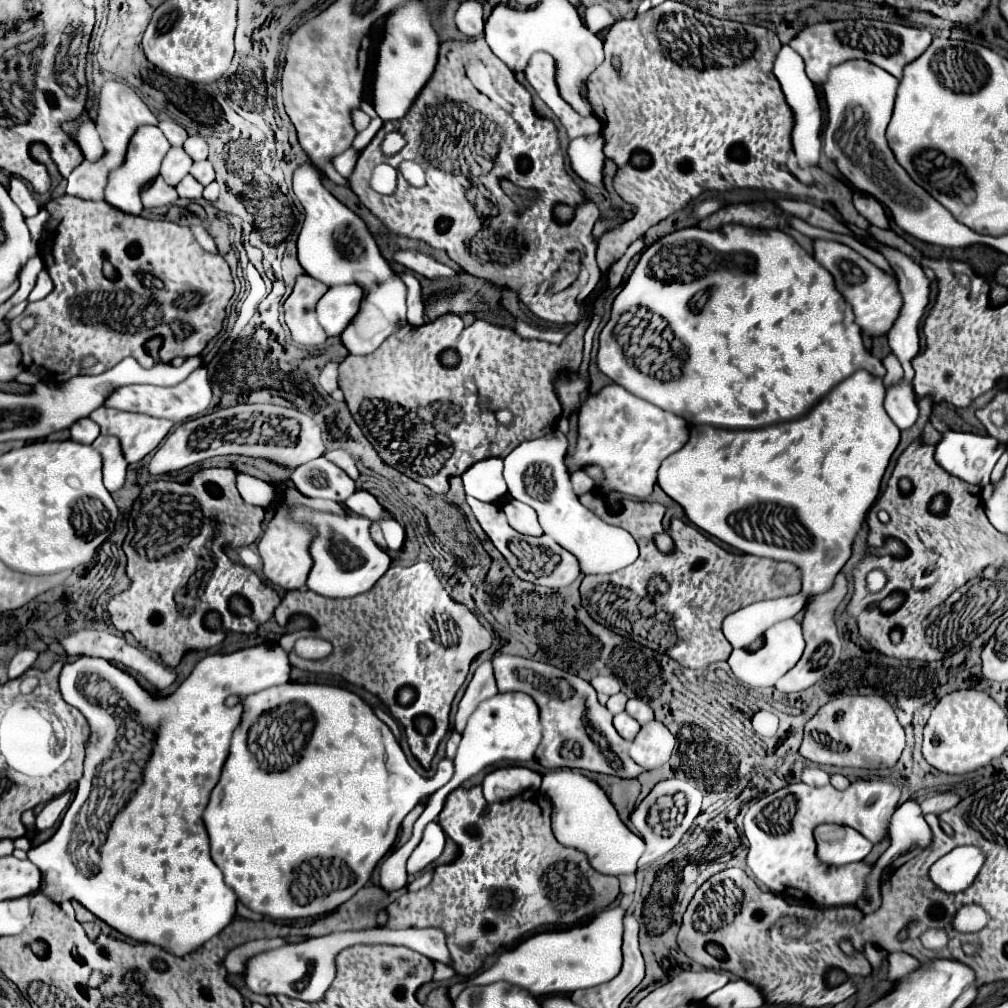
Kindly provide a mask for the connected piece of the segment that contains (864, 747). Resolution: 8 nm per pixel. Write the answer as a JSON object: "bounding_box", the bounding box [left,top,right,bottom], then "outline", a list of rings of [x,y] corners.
{"bounding_box":[800,696,904,768],"outline":[[[844,696],[822,706],[804,726],[800,754],[814,764],[850,768],[892,768],[904,750],[904,728],[880,696]]]}

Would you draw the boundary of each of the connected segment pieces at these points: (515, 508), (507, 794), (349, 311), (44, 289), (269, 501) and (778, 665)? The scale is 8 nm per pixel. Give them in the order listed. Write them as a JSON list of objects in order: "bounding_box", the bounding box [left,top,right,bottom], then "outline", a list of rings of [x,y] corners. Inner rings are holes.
[{"bounding_box":[504,500,542,536],"outline":[[[508,500],[504,504],[504,514],[514,530],[528,536],[542,536],[542,526],[538,524],[536,510],[518,500]]]},{"bounding_box":[488,766,542,802],"outline":[[[510,766],[504,768],[504,788],[492,788],[492,796],[488,796],[488,802],[500,802],[500,800],[508,800],[532,786],[540,786],[542,776],[534,770],[528,768],[520,768],[520,766]]]},{"bounding_box":[316,286,360,338],"outline":[[[334,286],[316,304],[316,316],[324,332],[334,338],[340,336],[360,310],[360,286]]]},{"bounding_box":[28,270,52,302],"outline":[[[44,270],[44,272],[40,272],[40,274],[38,274],[36,286],[34,286],[34,290],[30,292],[28,300],[30,300],[30,302],[34,302],[34,300],[42,300],[42,298],[44,298],[44,296],[48,296],[50,292],[52,292],[52,280],[50,280],[48,272]]]},{"bounding_box":[236,474,278,508],"outline":[[[236,474],[238,480],[238,490],[244,498],[244,502],[250,502],[254,506],[262,508],[274,508],[278,506],[276,502],[276,488],[264,480],[258,480],[248,474]]]},{"bounding_box":[728,620,804,688],"outline":[[[784,620],[774,624],[770,630],[766,630],[764,634],[764,646],[756,652],[748,652],[748,650],[734,650],[728,658],[728,664],[732,668],[734,678],[746,686],[746,688],[768,688],[774,686],[778,678],[782,678],[802,656],[804,652],[804,638],[802,638],[802,628],[796,620]]]}]

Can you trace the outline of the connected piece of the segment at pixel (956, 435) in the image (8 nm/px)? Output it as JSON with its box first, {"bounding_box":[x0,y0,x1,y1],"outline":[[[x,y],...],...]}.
{"bounding_box":[934,430,1006,486],"outline":[[[948,430],[948,432],[942,434],[940,442],[936,444],[934,460],[948,474],[958,476],[958,478],[962,478],[964,482],[970,482],[970,484],[986,486],[986,484],[990,484],[992,468],[998,462],[998,458],[1002,456],[1004,450],[1006,450],[1006,446],[1000,444],[996,438],[992,438],[988,434],[986,436],[980,436],[980,434],[970,434],[970,432],[954,432],[954,430]]]}

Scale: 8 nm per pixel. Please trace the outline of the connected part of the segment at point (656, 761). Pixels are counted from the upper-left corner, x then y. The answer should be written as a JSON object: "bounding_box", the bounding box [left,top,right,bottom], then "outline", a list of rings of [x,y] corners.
{"bounding_box":[630,720,676,770],"outline":[[[652,720],[644,724],[638,736],[634,738],[630,758],[644,770],[656,770],[670,760],[674,748],[676,738],[670,734],[670,730],[664,724]]]}

